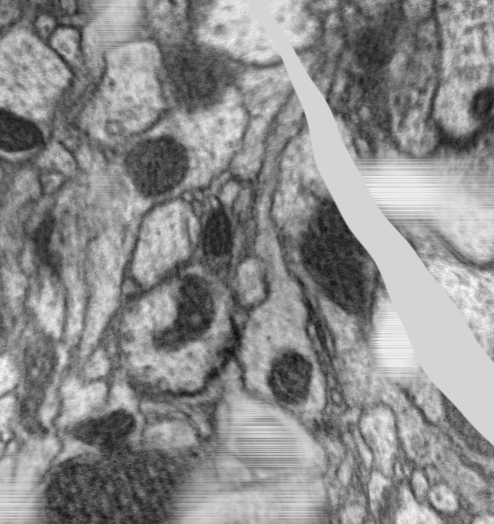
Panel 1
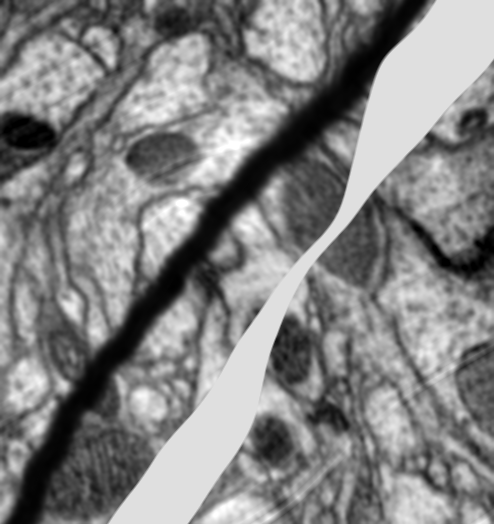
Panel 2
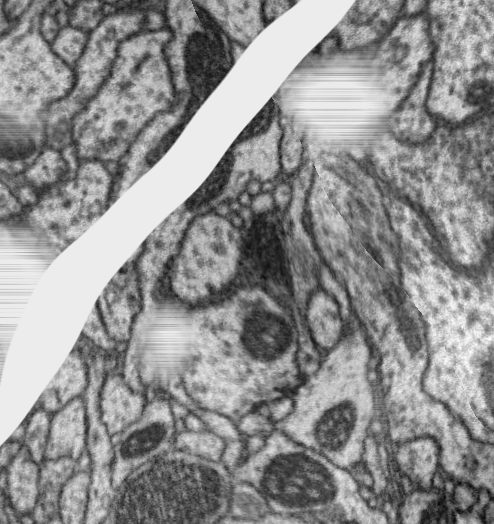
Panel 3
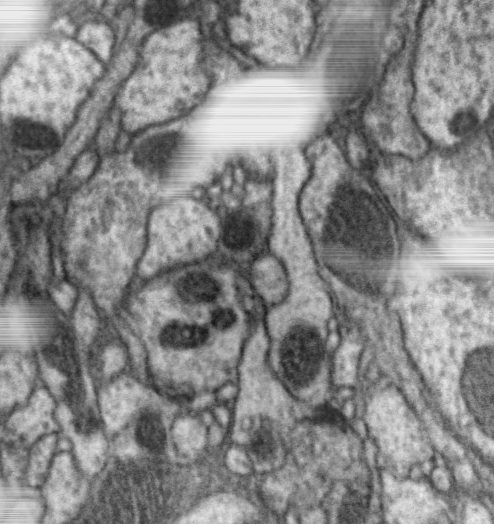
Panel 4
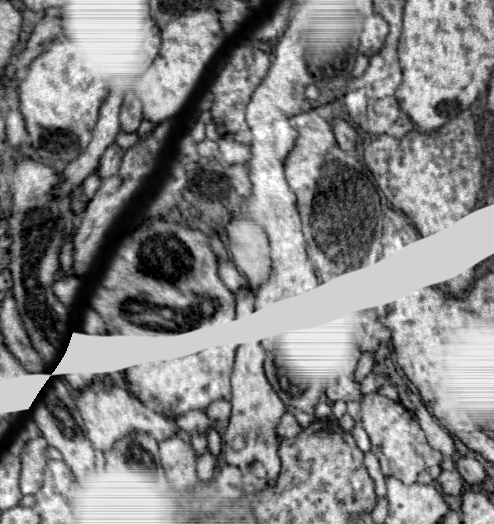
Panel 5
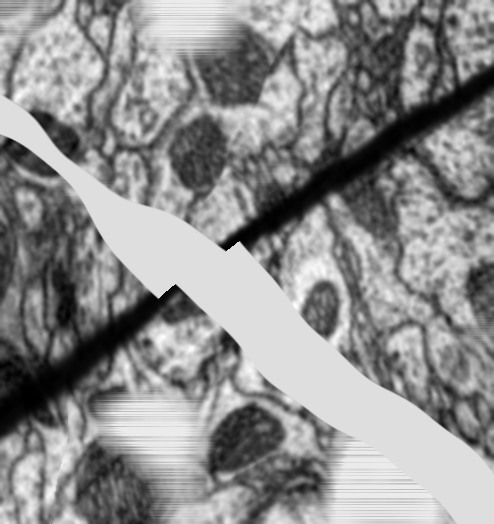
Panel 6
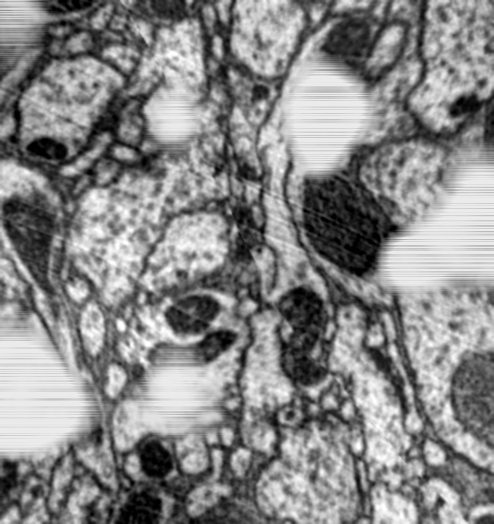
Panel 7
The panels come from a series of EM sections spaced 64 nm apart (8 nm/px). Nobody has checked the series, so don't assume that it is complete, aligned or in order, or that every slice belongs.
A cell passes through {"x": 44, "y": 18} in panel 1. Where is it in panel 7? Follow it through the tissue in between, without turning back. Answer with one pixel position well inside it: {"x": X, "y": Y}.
{"x": 81, "y": 42}

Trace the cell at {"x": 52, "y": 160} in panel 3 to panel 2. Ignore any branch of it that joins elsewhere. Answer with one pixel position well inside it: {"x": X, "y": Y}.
{"x": 80, "y": 163}

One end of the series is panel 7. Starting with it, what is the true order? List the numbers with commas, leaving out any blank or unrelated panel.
7, 5, 4, 2, 1, 6, 3

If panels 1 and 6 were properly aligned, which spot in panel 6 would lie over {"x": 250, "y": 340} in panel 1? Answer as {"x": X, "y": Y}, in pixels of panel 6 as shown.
{"x": 287, "y": 269}

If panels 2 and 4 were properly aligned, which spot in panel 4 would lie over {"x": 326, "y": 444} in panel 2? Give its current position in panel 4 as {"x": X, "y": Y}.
{"x": 321, "y": 443}

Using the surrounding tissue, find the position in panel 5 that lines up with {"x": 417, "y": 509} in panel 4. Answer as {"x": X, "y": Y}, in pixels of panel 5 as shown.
{"x": 427, "y": 512}

